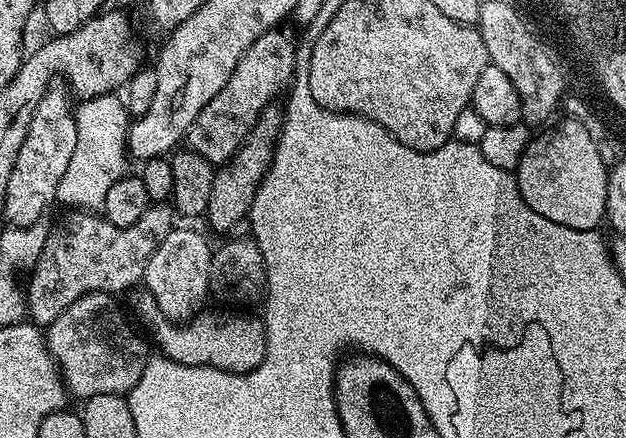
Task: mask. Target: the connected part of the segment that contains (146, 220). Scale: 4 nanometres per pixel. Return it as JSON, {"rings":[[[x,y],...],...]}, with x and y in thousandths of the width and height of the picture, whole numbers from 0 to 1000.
{"rings":[[[267,461],[243,463],[212,516],[198,521],[181,516],[163,491],[139,479],[120,479],[112,491],[96,530],[93,523],[77,539],[65,589],[48,614],[50,644],[40,653],[40,674],[51,740],[83,740],[97,708],[144,667],[192,671],[201,658],[214,660],[214,648],[233,632],[238,589],[244,589],[251,562],[257,562],[276,518],[276,475]]]}

